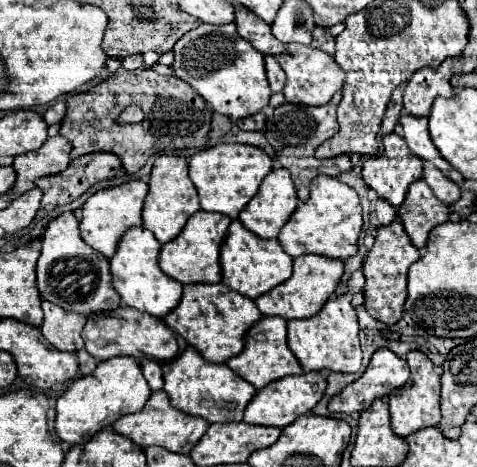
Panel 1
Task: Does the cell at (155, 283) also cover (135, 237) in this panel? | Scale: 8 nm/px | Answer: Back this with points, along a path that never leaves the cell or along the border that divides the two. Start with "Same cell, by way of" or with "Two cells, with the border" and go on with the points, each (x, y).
Same cell, by way of (142, 262)

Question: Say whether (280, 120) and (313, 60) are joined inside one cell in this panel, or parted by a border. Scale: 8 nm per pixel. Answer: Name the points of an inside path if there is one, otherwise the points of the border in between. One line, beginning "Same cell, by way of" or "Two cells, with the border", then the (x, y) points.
Two cells, with the border (285, 103), (318, 107), (323, 106), (324, 104), (328, 104), (328, 102), (330, 102), (330, 100), (338, 92), (341, 92)

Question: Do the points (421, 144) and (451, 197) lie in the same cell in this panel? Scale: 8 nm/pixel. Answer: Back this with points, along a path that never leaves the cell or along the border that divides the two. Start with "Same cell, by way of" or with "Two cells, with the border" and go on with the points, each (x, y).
Two cells, with the border (423, 161), (431, 162), (438, 170), (444, 173), (446, 178), (459, 185)

